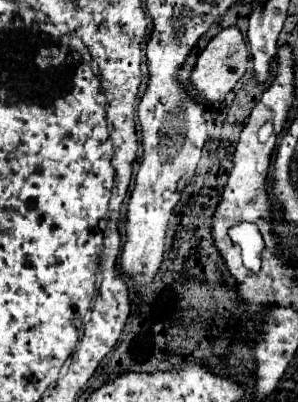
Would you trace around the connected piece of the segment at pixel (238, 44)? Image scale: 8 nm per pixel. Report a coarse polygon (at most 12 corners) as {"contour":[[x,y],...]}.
{"contour":[[226,28],[202,50],[190,80],[214,104],[246,72],[248,44]]}

